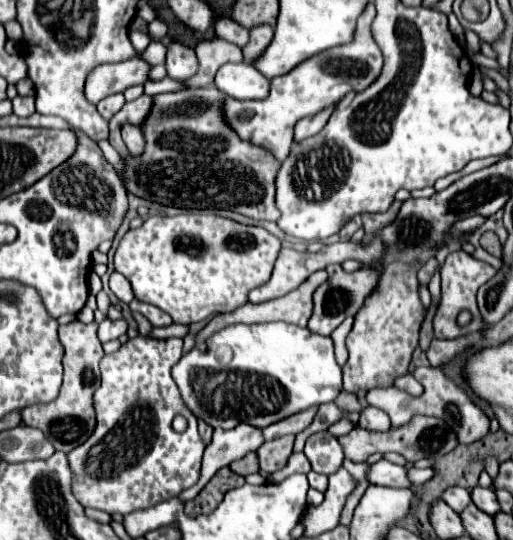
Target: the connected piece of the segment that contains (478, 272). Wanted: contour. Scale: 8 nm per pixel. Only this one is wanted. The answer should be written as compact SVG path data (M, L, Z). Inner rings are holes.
M460 249L460 251L454 251L454 253L450 253L446 257L440 273L442 273L442 301L440 301L440 307L438 307L436 317L434 317L434 333L436 333L436 339L456 339L460 335L478 331L482 327L476 300L478 287L482 283L486 283L496 273L496 269L484 261L474 259L472 255L468 255L466 251ZM460 311L470 311L472 313L472 321L468 325L464 325L464 327L460 327L456 323L456 317L458 317Z

